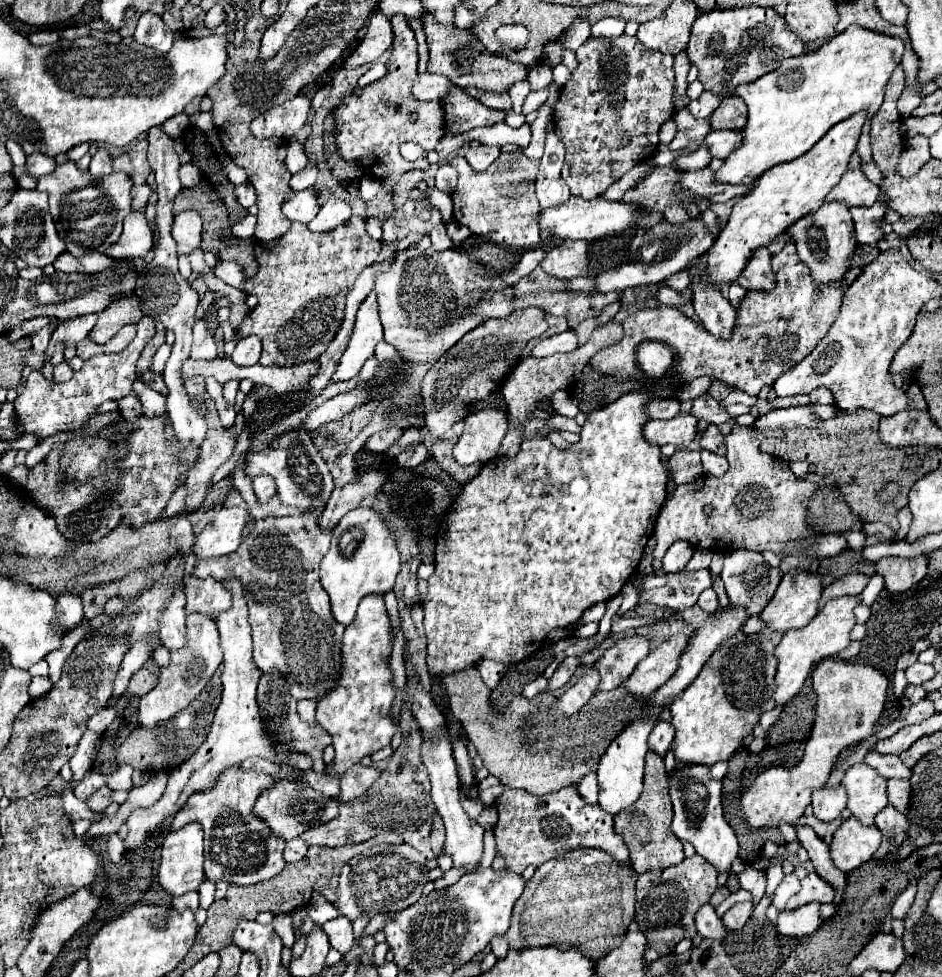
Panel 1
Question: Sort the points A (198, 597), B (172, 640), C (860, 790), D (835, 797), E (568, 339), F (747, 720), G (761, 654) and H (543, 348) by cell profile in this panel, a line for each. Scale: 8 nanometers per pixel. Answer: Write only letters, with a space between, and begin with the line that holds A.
A
B
C
D
E H
F G

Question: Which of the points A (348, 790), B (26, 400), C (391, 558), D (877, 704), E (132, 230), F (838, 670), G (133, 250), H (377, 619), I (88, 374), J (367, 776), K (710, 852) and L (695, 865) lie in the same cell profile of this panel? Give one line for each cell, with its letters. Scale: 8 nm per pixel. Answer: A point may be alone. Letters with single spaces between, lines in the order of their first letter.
A J
B I
C
D F
E G
H
K
L

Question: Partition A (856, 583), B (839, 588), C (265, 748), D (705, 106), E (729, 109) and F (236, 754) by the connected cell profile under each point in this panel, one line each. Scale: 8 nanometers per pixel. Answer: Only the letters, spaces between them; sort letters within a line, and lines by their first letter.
A B
C F
D
E

